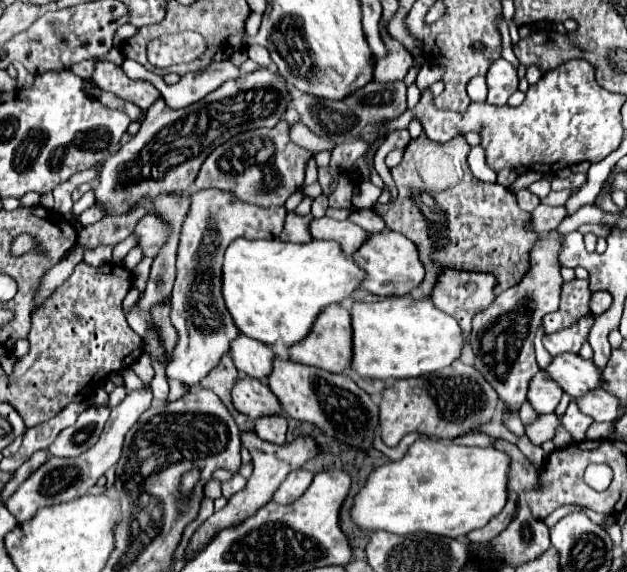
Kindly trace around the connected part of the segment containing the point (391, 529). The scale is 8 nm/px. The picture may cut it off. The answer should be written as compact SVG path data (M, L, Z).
M419 439L399 461L377 467L353 499L351 519L365 531L409 535L425 531L465 537L497 515L507 501L509 457L493 447L461 447L449 441Z

